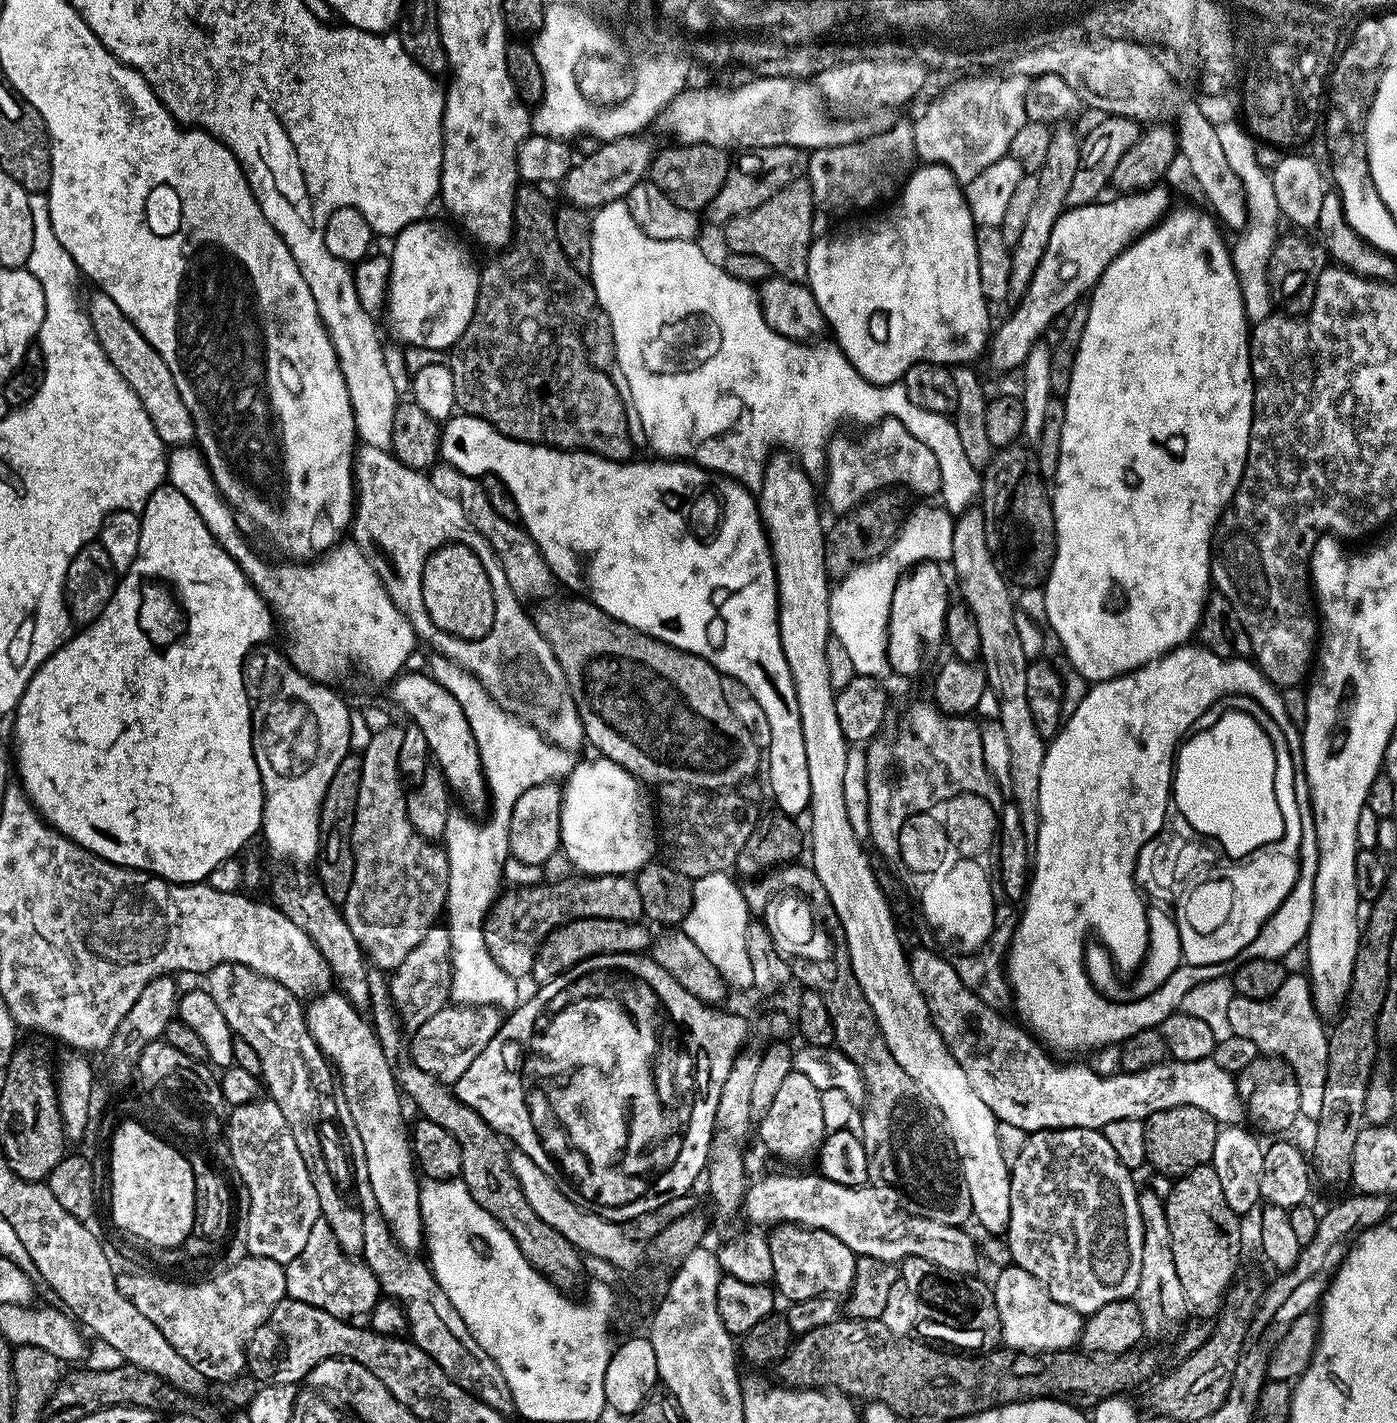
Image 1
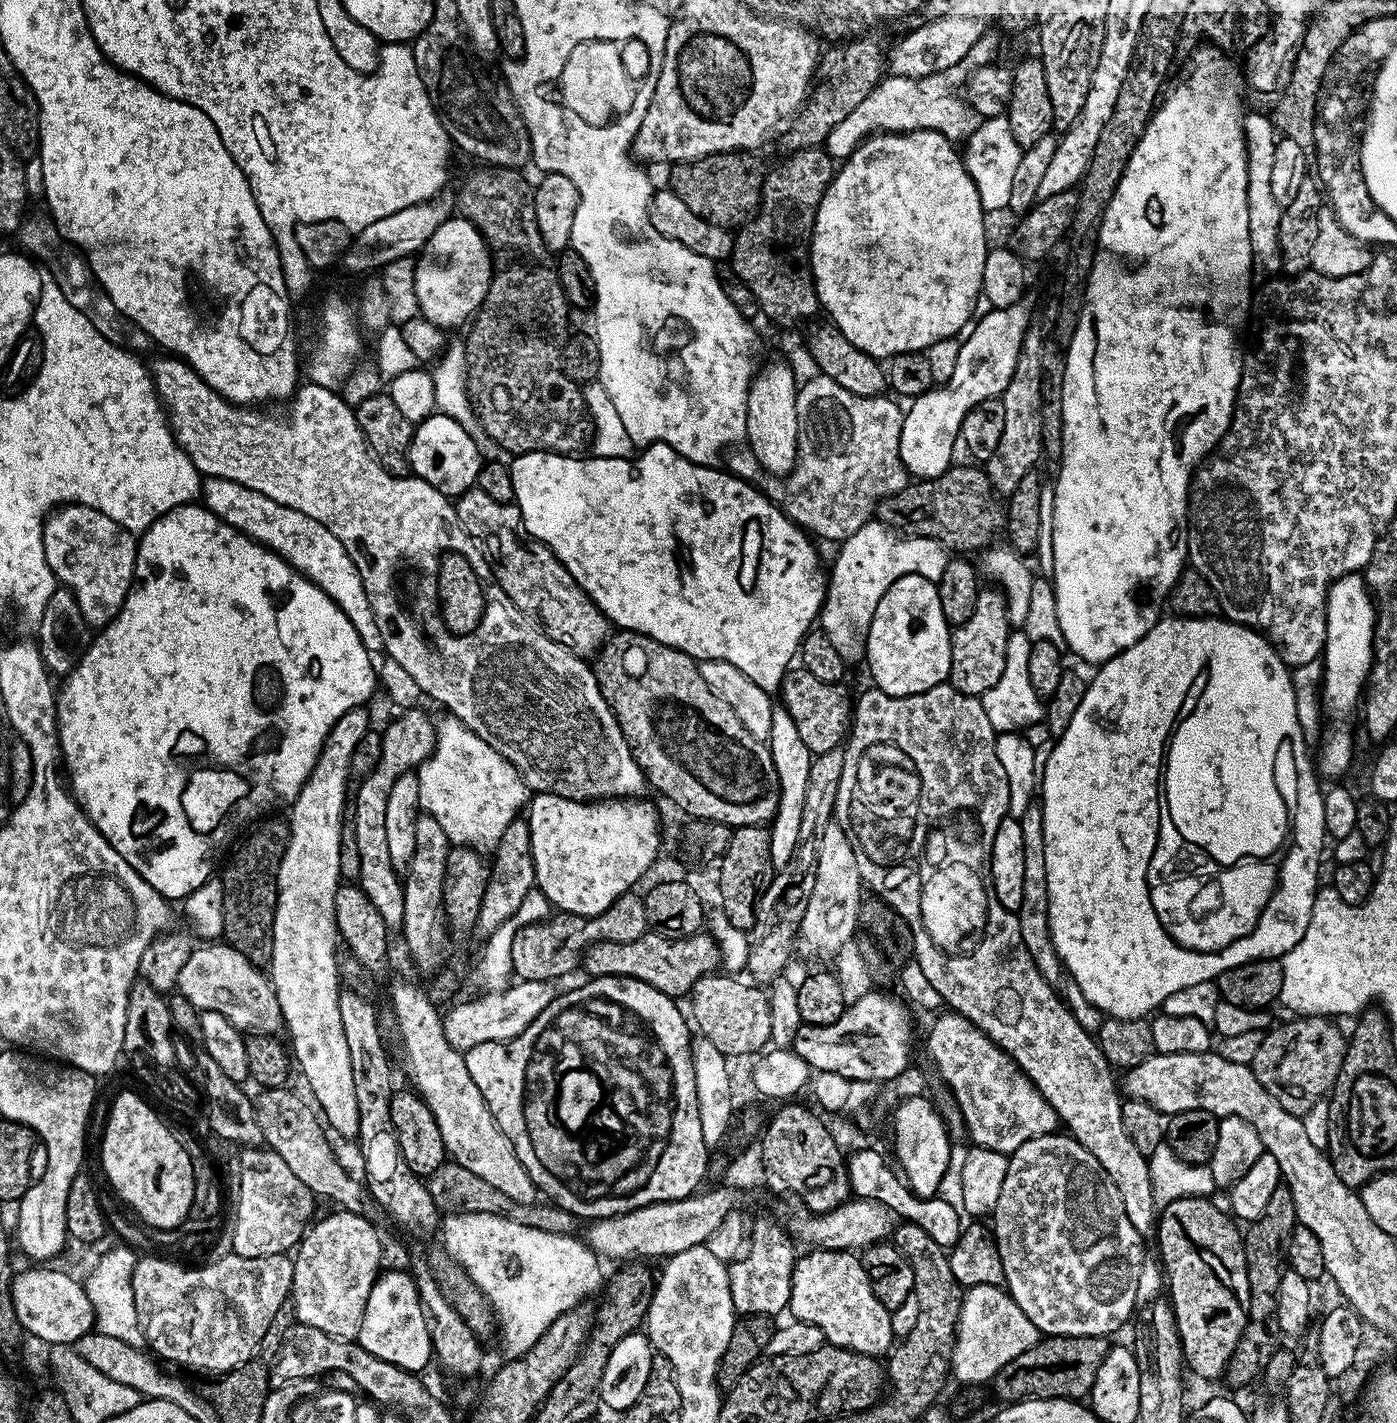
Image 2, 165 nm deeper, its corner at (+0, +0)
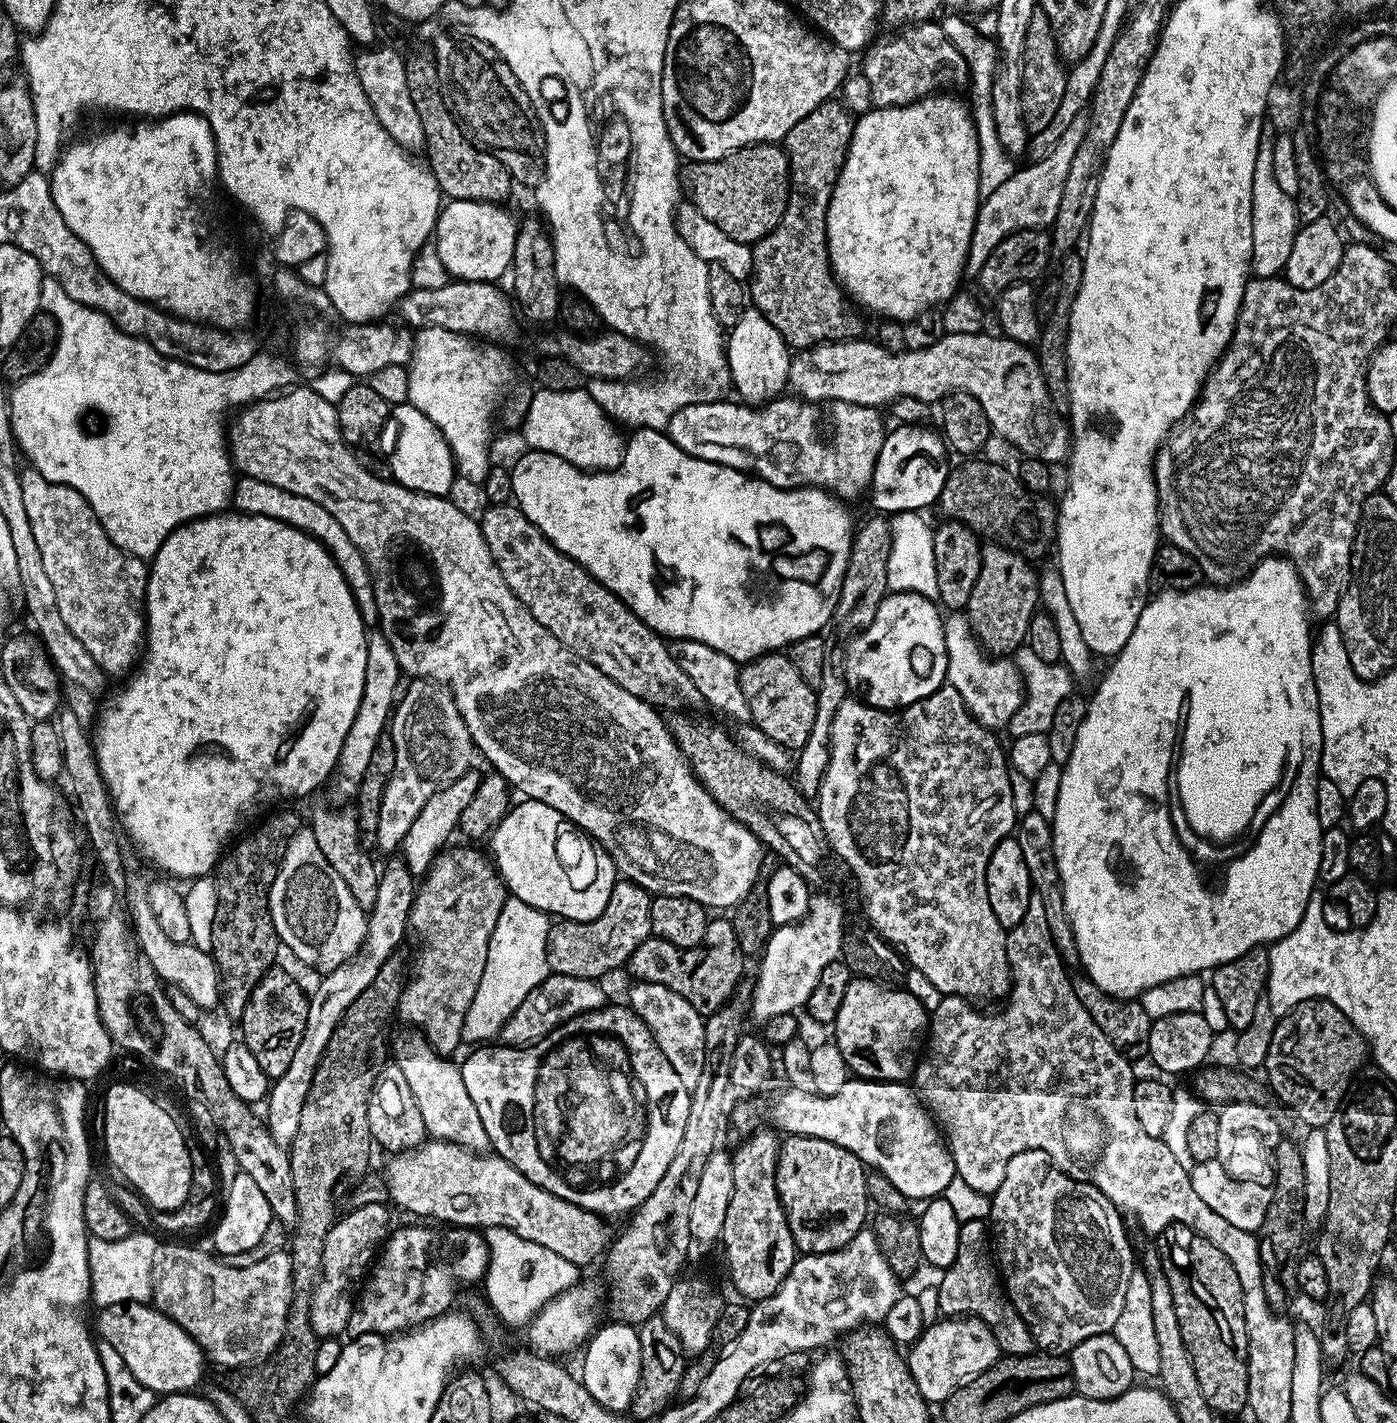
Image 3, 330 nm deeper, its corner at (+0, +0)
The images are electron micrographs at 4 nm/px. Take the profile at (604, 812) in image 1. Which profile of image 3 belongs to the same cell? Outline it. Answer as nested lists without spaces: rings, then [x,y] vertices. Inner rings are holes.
[[[527,798],[519,802],[521,804],[513,803],[509,807],[502,822],[498,822],[498,826],[490,833],[490,859],[496,865],[505,889],[515,899],[526,902],[526,906],[534,906],[552,918],[590,922],[601,916],[606,910],[606,902],[610,902],[610,894],[618,879],[616,863],[612,861],[611,855],[597,847],[591,836],[581,832],[561,812],[554,810],[554,806]]]

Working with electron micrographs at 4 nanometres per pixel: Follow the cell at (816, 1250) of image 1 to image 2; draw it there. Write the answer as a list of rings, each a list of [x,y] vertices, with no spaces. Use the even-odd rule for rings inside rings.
[[[816,1248],[805,1256],[797,1255],[787,1311],[797,1321],[818,1326],[825,1341],[835,1348],[880,1358],[894,1344],[891,1311],[875,1296],[861,1257],[852,1250]]]

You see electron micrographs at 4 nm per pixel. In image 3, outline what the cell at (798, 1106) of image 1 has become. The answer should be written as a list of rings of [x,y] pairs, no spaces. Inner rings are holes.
[[[788,1136],[776,1163],[776,1189],[801,1253],[817,1256],[846,1247],[870,1220],[866,1166],[850,1150],[813,1136]]]

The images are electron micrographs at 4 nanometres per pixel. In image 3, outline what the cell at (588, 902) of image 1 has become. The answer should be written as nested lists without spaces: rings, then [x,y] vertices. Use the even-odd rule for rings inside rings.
[[[627,878],[617,879],[614,890],[610,894],[610,902],[606,902],[606,910],[598,918],[590,922],[577,920],[560,920],[548,929],[548,971],[557,976],[573,976],[583,980],[596,980],[615,968],[623,969],[628,959],[638,950],[643,940],[647,940],[651,930],[650,906],[652,896],[644,888],[639,888]]]

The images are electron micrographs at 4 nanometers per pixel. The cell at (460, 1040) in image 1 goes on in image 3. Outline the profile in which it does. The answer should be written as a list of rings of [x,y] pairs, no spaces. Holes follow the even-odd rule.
[[[550,974],[533,992],[526,994],[526,1002],[522,1002],[522,1006],[510,1014],[499,1039],[508,1046],[531,1046],[537,1044],[543,1036],[549,1036],[565,1020],[605,1007],[604,992],[598,985],[596,980]]]

